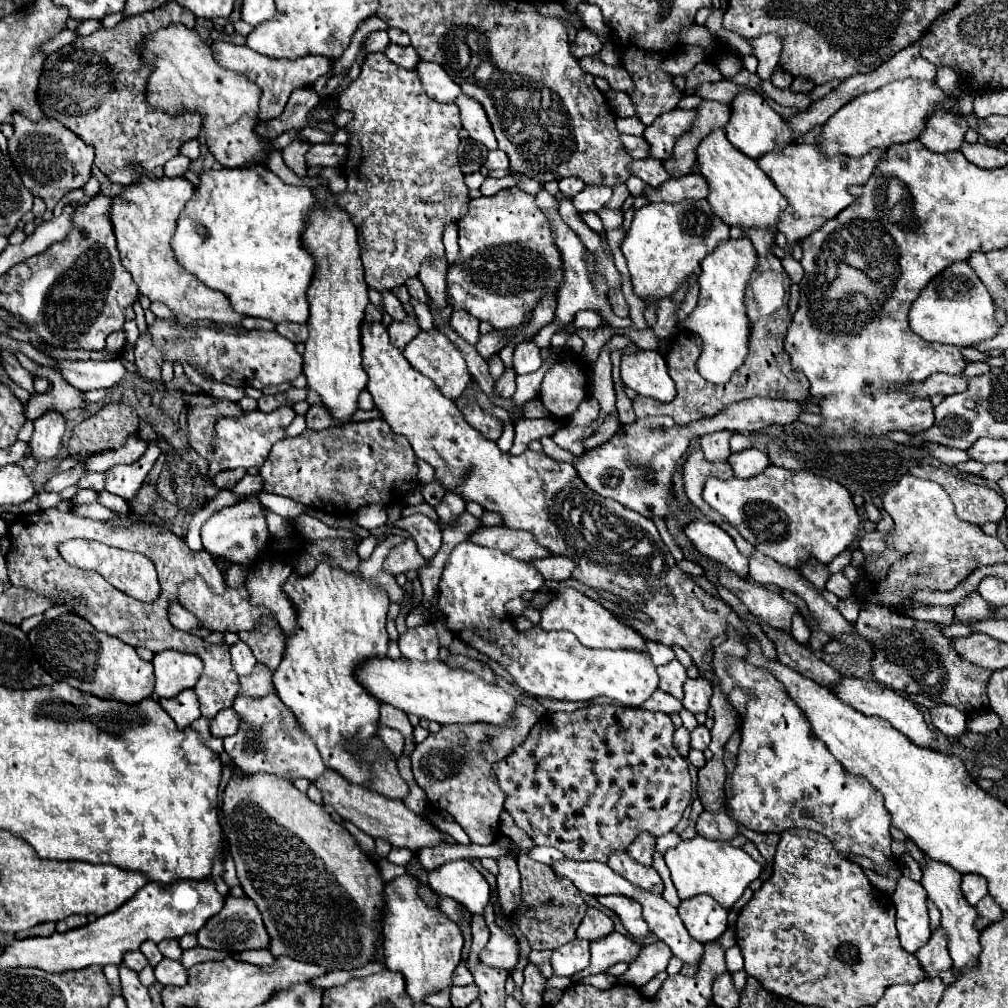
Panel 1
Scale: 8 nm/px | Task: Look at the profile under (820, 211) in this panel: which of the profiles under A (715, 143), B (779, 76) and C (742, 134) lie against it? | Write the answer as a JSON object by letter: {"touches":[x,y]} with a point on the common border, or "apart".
{"A":{"touches":[777,189]},"B":"apart","C":{"touches":[773,151]}}

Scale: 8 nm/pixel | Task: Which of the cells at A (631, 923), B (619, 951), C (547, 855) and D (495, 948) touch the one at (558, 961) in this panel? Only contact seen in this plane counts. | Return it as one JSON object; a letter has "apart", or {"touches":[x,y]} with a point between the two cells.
{"A":"apart","B":{"touches":[589,960]},"C":"apart","D":"apart"}

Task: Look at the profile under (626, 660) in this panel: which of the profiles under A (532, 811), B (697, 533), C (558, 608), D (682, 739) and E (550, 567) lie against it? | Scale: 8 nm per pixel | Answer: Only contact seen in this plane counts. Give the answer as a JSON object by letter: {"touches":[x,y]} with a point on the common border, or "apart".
{"A":{"touches":[631,707]},"B":"apart","C":{"touches":[586,645]},"D":"apart","E":{"touches":[538,570]}}

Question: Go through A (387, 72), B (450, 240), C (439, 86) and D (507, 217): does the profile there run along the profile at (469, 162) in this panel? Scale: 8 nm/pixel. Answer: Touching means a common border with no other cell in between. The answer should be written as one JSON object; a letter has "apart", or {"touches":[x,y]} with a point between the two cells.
{"A":{"touches":[458,159]},"B":"apart","C":"apart","D":"apart"}

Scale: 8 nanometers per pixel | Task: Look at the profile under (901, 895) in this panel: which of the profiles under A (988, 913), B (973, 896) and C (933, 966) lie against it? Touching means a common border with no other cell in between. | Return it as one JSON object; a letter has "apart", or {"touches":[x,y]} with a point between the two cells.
{"A":"apart","B":"apart","C":{"touches":[925,944]}}

